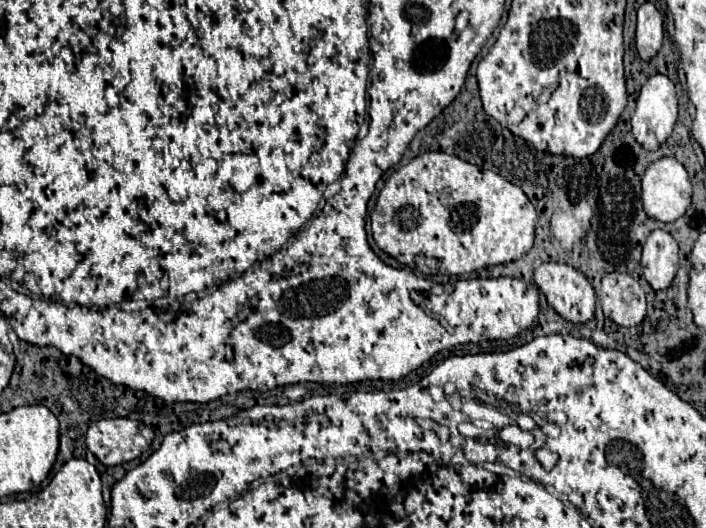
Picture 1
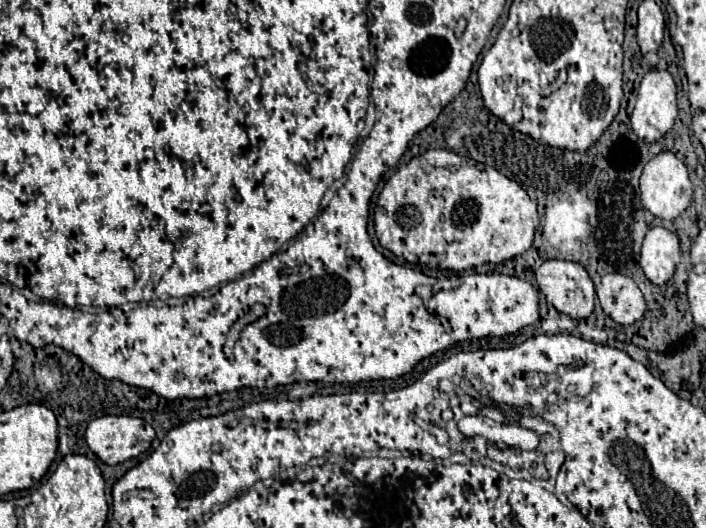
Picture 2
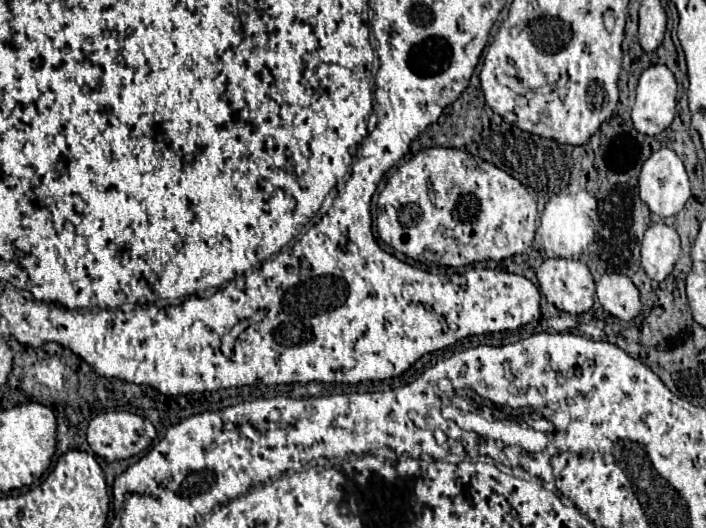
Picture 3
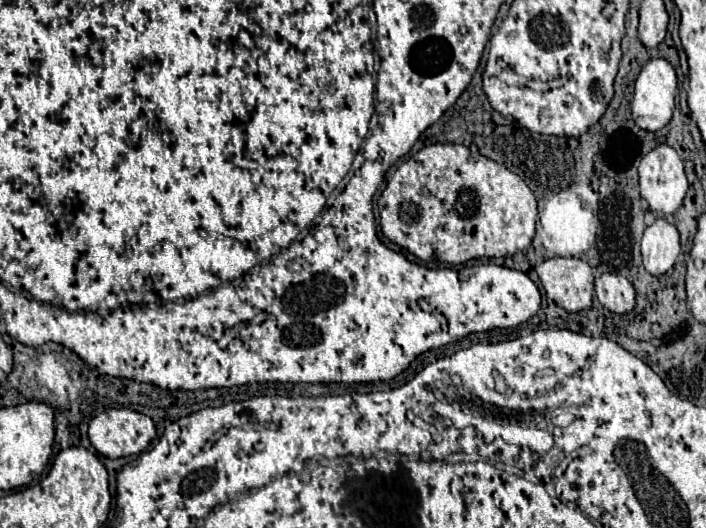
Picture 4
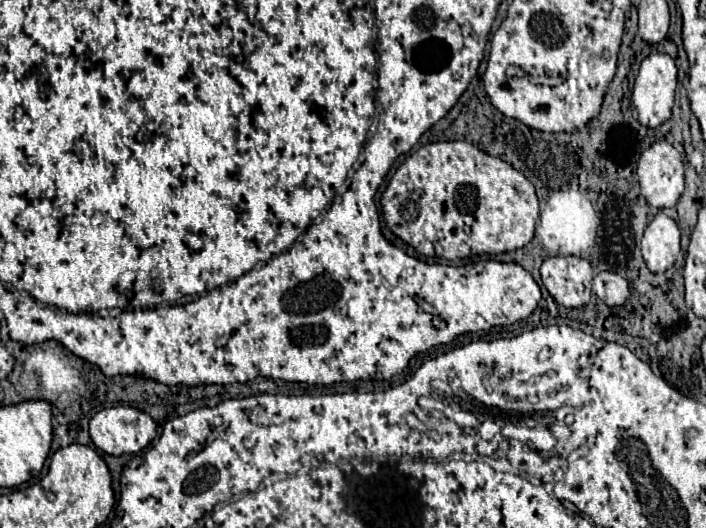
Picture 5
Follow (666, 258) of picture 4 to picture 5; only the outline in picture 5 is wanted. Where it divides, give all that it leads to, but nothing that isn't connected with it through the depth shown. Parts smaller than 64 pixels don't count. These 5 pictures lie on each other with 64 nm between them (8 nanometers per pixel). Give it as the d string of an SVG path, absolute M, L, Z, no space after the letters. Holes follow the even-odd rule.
M658 212L646 226L642 238L642 256L650 272L668 270L680 252L680 230L674 218Z

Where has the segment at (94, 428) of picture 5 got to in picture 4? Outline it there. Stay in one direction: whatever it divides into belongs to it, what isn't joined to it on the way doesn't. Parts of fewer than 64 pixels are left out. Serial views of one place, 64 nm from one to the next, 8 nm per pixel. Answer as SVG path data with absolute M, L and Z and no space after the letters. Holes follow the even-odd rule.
M112 408L104 410L98 416L90 420L88 436L92 446L108 456L108 458L120 458L120 456L130 456L130 454L140 454L142 450L148 448L148 444L156 438L156 426L150 416L144 416L142 412L130 410L130 408Z

